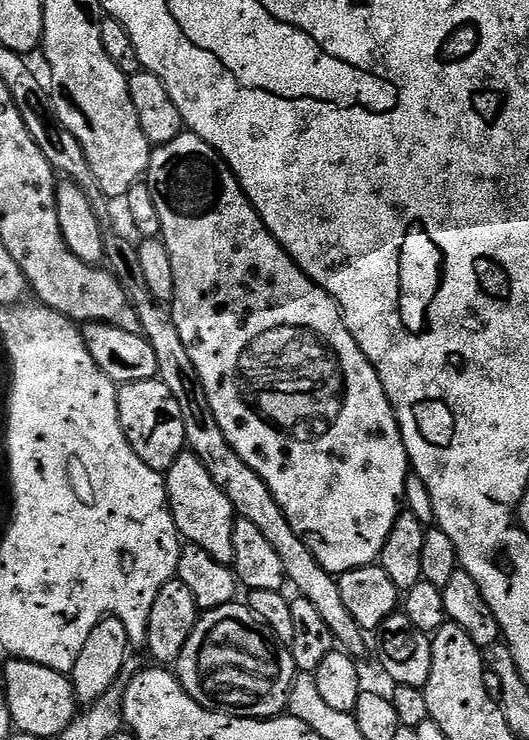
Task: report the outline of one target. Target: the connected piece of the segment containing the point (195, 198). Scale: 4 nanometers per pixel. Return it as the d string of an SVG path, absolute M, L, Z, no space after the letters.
M185 130L181 136L174 138L174 142L153 147L146 183L150 186L150 194L154 194L154 207L158 209L158 218L162 221L159 239L163 240L166 250L169 251L170 263L173 266L174 294L170 303L172 321L174 326L178 326L178 338L182 338L186 351L194 361L198 378L202 378L210 410L214 410L214 418L218 418L218 426L222 426L226 442L230 442L238 458L242 458L242 462L246 462L246 466L250 466L250 470L254 470L260 475L262 482L266 482L282 514L286 514L286 522L290 522L294 534L298 534L298 538L306 542L306 546L323 568L333 574L339 574L355 568L364 568L367 564L376 564L380 559L382 546L386 546L386 538L390 530L394 530L394 522L401 514L410 465L396 421L396 411L386 398L386 390L374 366L366 358L366 354L362 354L358 342L354 342L335 298L325 288L319 288L295 264L285 248L269 234L267 226L256 213L255 206L246 198L228 163L194 133Z

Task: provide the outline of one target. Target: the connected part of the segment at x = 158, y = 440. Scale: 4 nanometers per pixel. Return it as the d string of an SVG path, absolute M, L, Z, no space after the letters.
M157 378L121 384L116 397L120 425L134 454L138 454L138 458L142 458L150 470L167 474L188 443L186 422L182 422L182 410L174 394L170 394L170 389Z

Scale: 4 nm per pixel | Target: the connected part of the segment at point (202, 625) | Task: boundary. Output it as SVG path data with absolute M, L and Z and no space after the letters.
M233 602L226 606L207 609L197 619L182 654L174 665L174 675L180 685L206 710L226 712L234 716L247 716L249 720L271 720L288 707L292 680L296 677L296 664L291 651L273 636L272 631L253 615L247 603Z

